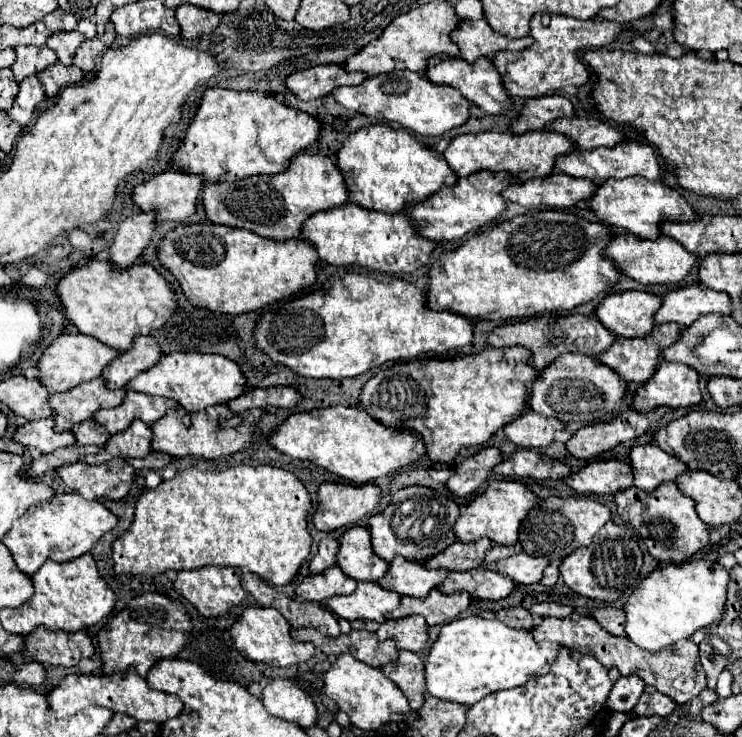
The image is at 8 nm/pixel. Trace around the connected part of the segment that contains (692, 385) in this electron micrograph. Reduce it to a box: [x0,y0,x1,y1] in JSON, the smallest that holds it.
[634,362,702,412]

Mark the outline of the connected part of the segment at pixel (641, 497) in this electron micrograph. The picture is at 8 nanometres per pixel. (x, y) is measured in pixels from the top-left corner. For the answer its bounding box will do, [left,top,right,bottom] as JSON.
[614,482,710,564]

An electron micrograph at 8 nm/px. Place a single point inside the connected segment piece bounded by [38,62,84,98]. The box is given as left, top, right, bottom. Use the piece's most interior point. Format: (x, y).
(54, 78)

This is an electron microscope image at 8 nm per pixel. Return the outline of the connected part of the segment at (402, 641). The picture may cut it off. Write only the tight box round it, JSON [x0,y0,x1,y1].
[376,616,428,652]

